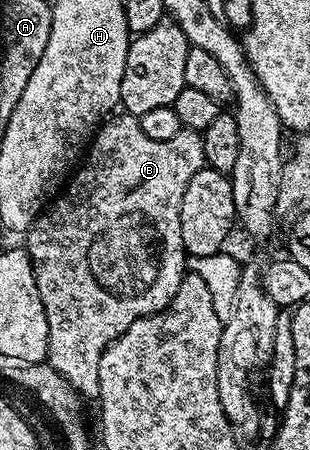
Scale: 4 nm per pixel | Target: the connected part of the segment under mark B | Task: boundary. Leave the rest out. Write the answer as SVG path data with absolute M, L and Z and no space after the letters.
M126 112L116 113L96 129L81 165L70 175L69 181L62 187L58 197L44 209L38 220L27 231L25 249L33 264L37 292L41 292L41 304L45 304L45 320L49 320L49 348L46 361L84 399L95 400L99 397L99 365L108 344L115 338L120 338L129 328L129 324L166 310L167 305L177 296L177 288L181 288L181 280L185 273L185 251L181 240L181 196L185 196L189 180L193 180L193 176L197 176L197 172L204 169L204 166L205 144L200 131L180 128L177 136L173 136L173 140L149 140L149 136L141 132L141 124L136 115Z

